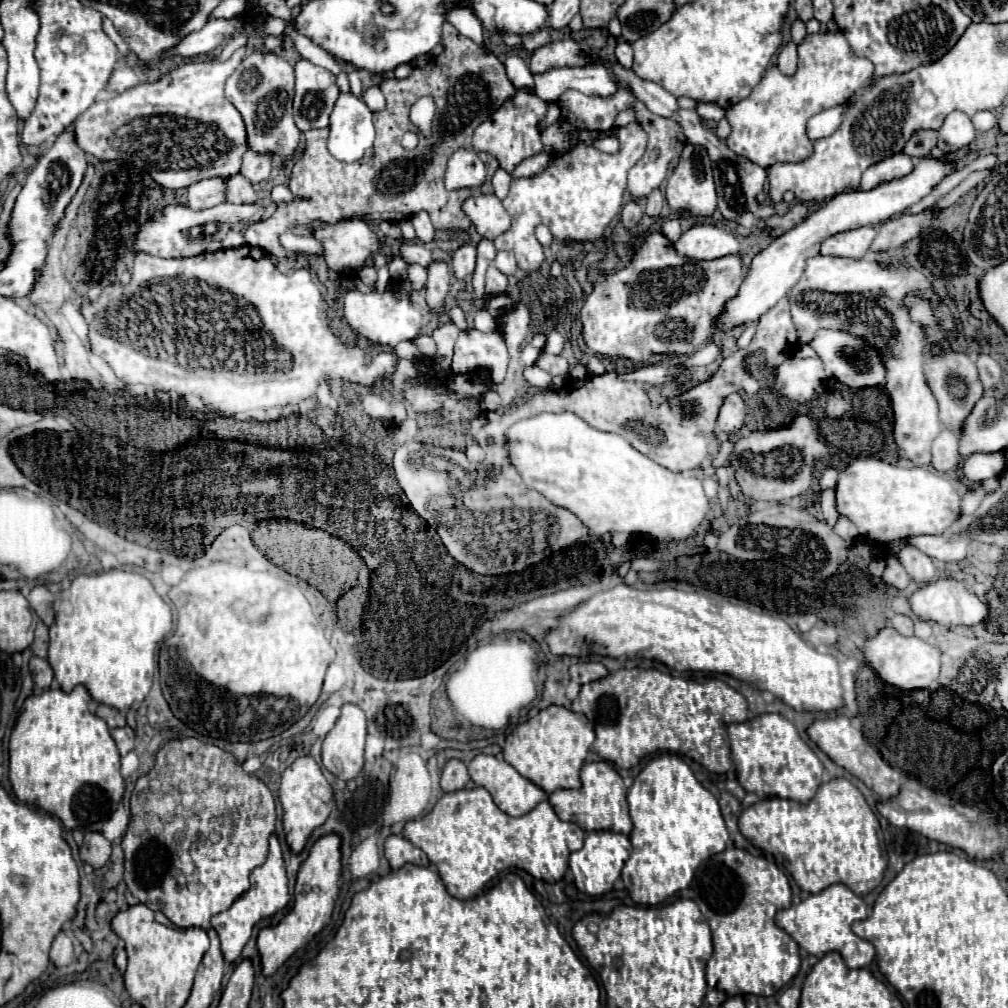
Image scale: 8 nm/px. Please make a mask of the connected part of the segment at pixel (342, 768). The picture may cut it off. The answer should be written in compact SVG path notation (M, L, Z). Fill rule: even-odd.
M345 704L335 728L323 740L323 766L339 780L353 780L363 770L365 714L353 704Z

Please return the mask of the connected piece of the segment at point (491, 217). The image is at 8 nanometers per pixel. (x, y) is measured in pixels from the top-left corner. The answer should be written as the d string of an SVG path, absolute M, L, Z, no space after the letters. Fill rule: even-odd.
M481 194L481 196L467 198L461 208L469 216L477 234L481 234L483 238L493 240L495 236L503 234L511 226L509 214L505 212L501 200L493 194L487 194L487 196Z

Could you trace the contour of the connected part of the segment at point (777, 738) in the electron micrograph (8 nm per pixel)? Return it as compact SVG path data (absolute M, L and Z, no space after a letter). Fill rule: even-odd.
M761 714L753 720L731 724L727 728L731 758L737 768L737 780L747 790L759 798L779 796L785 800L795 800L807 804L823 782L823 764L815 752L801 740L795 726L779 714Z

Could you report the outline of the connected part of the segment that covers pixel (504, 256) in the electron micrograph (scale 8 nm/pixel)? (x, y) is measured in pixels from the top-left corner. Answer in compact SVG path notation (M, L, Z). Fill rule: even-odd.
M497 252L495 260L493 260L493 266L499 268L503 274L513 274L517 270L517 264L515 264L515 256L511 252Z

